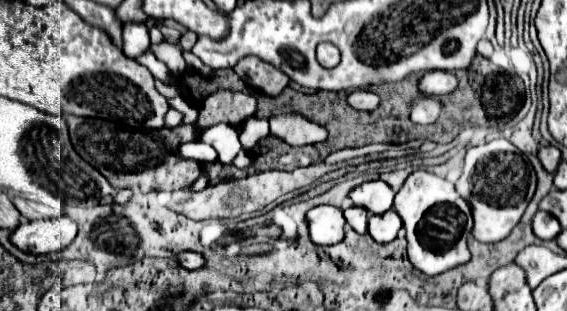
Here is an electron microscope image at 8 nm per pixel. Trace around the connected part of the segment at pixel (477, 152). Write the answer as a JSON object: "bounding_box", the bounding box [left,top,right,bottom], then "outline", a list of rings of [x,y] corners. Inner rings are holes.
{"bounding_box":[455,138,537,242],"outline":[[[505,138],[491,140],[487,144],[469,148],[465,154],[463,172],[455,184],[455,190],[461,196],[465,196],[465,200],[471,204],[473,238],[479,242],[503,240],[523,216],[529,200],[535,194],[535,186],[537,186],[537,178],[525,154],[521,154]]]}

